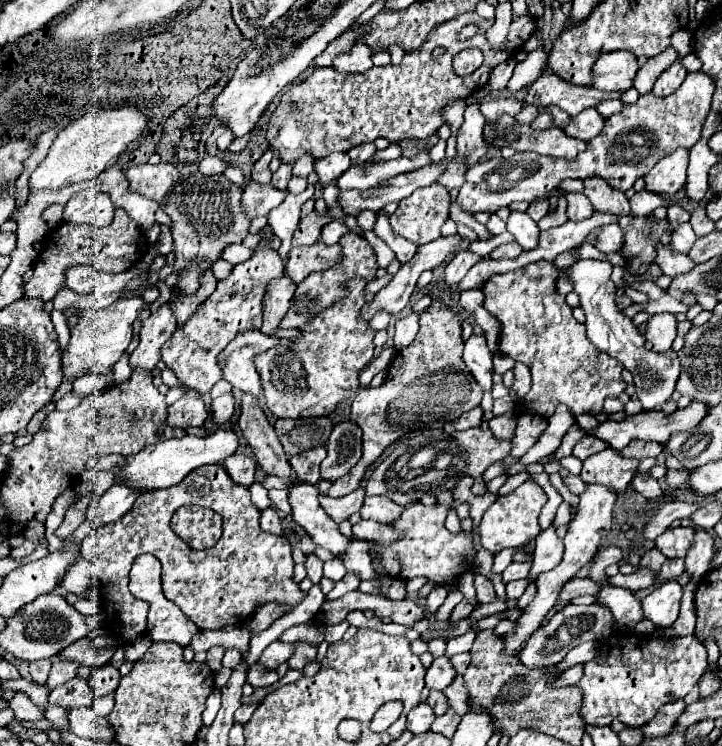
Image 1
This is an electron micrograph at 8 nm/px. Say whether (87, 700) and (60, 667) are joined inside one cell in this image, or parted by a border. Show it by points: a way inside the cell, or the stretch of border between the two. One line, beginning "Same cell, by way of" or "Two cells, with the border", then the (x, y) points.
Two cells, with the border (50, 691), (55, 690), (55, 688), (58, 688), (59, 686), (64, 686), (77, 675)

